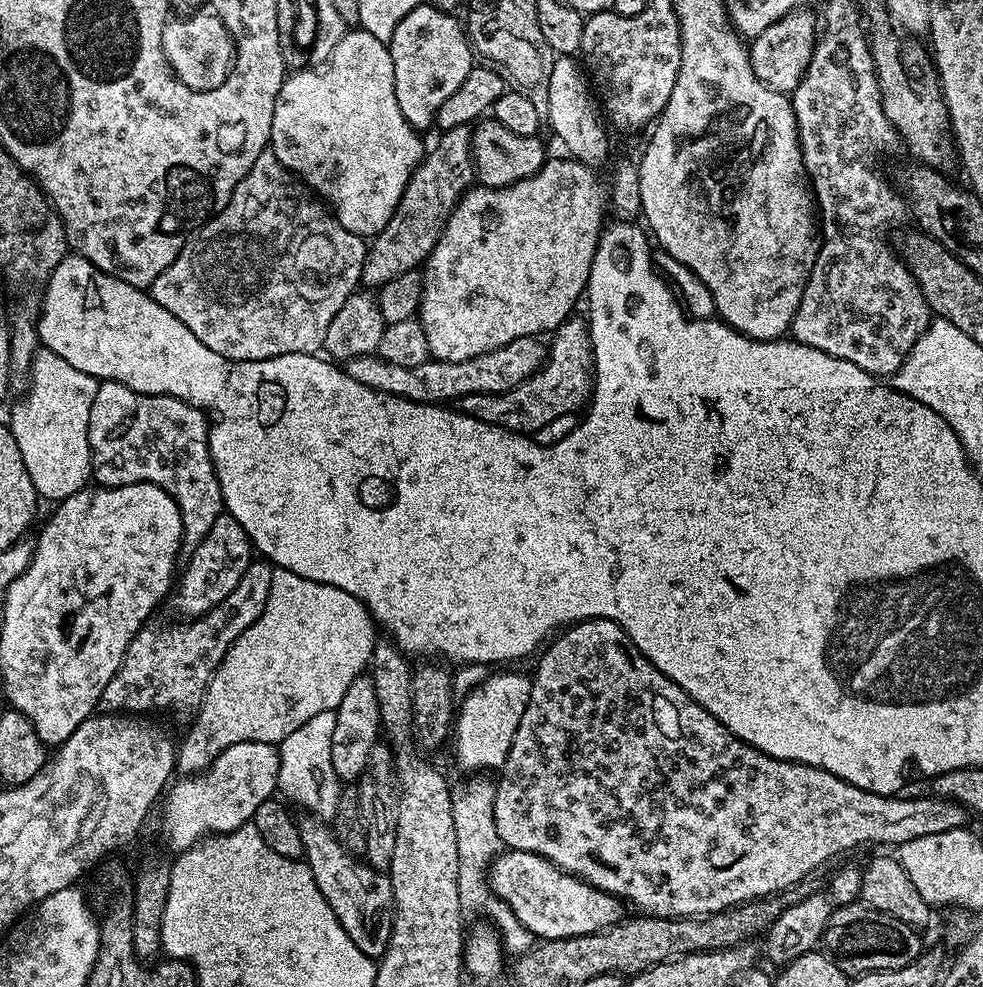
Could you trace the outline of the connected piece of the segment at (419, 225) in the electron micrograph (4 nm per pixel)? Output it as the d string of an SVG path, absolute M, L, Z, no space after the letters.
M458 126L449 132L440 132L437 137L436 145L433 148L431 145L425 151L424 159L412 173L410 182L404 191L404 196L398 202L390 222L380 233L371 237L370 243L367 245L360 279L369 289L379 290L386 282L390 282L390 278L398 278L398 274L417 271L434 250L450 214L456 209L456 203L460 201L460 197L469 188L473 187L472 134L469 126Z

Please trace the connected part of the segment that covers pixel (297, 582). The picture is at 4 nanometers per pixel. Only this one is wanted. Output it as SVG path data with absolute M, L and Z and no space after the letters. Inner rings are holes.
M273 567L270 590L262 614L228 647L208 684L204 701L195 713L192 729L181 739L176 766L181 773L199 774L211 766L214 758L238 742L266 742L279 746L298 726L314 714L335 712L350 682L369 667L378 639L378 625L368 608L354 594L322 582L310 582L285 568Z

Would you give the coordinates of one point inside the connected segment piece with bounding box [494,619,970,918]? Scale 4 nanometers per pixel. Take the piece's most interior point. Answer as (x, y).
(618, 777)

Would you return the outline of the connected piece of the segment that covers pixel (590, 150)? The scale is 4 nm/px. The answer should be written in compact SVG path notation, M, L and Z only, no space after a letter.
M561 56L554 62L548 75L548 115L546 122L552 126L552 132L564 143L569 157L581 164L597 166L608 156L608 132L604 129L602 108L594 95L593 85L585 69L576 65L570 56Z

